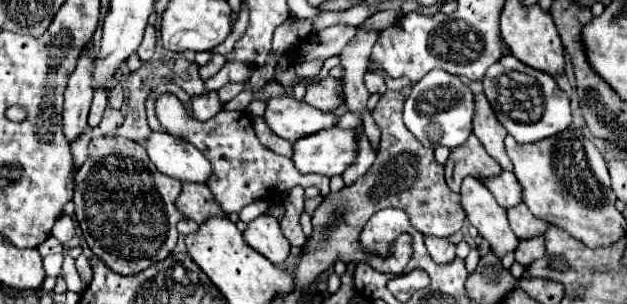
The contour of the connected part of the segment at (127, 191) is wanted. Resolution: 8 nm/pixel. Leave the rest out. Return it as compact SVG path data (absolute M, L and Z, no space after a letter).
M95 136L89 142L89 158L75 176L75 218L87 246L117 274L137 274L155 262L165 260L177 244L177 222L185 220L175 208L181 184L169 176L155 174L145 150L125 152L129 170L141 174L113 174L113 138Z

